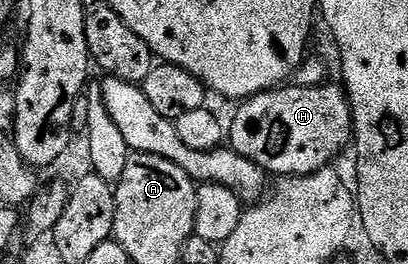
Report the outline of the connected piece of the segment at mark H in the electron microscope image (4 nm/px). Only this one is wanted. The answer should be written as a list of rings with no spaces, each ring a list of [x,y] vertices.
[[[296,82],[290,83],[288,86],[279,88],[271,88],[267,92],[260,92],[254,96],[250,96],[247,100],[242,100],[236,105],[237,113],[233,116],[233,121],[228,121],[227,124],[227,144],[239,154],[243,154],[243,158],[247,158],[251,162],[255,162],[255,166],[259,166],[267,174],[274,172],[274,177],[284,178],[287,176],[309,176],[312,172],[318,172],[320,168],[328,168],[334,163],[333,159],[344,150],[345,147],[350,147],[353,140],[353,111],[349,105],[349,95],[345,93],[344,87],[340,83],[332,84],[326,82],[320,86],[306,86]]]

